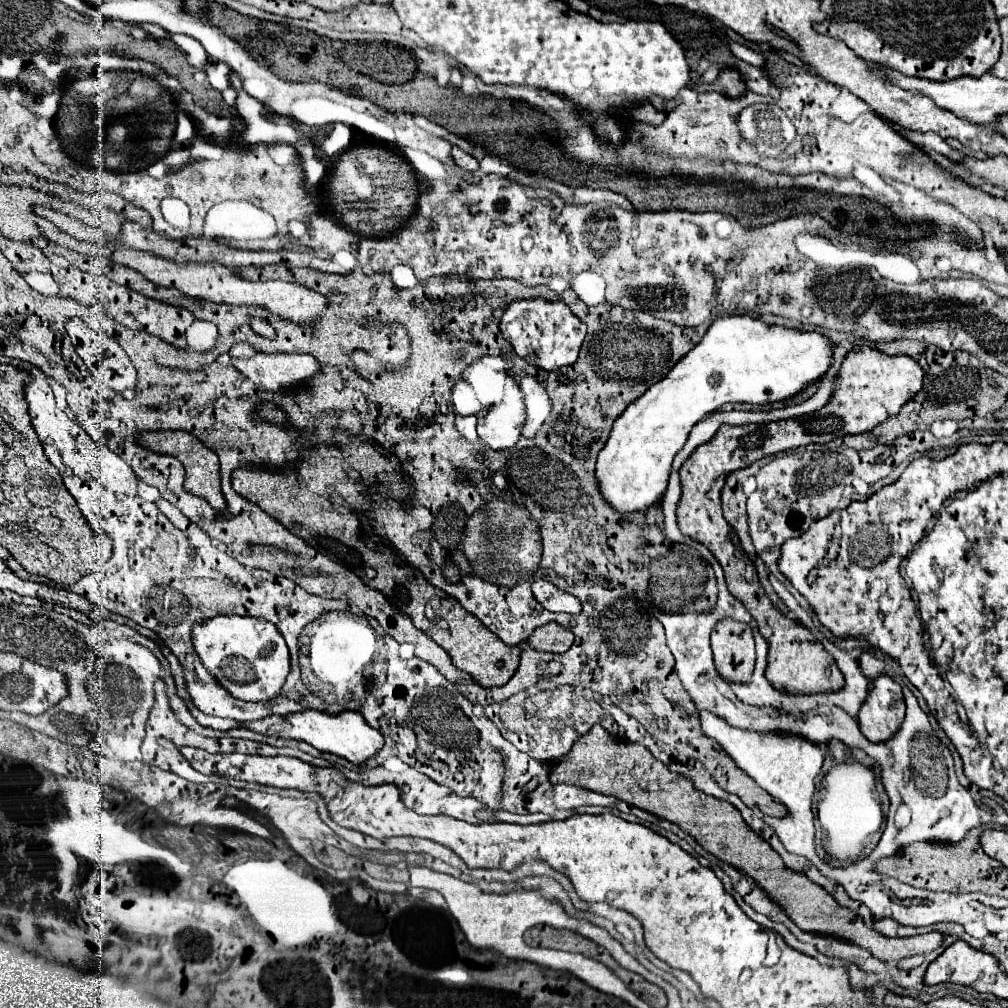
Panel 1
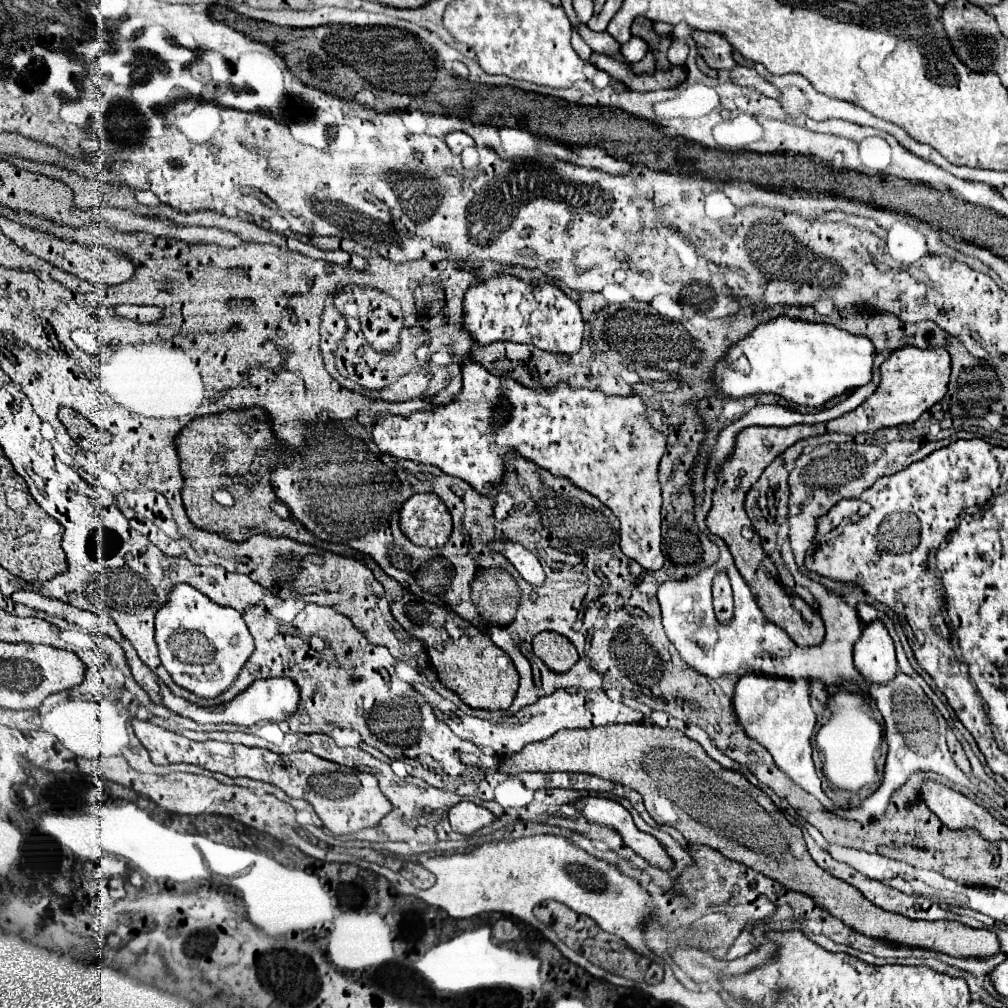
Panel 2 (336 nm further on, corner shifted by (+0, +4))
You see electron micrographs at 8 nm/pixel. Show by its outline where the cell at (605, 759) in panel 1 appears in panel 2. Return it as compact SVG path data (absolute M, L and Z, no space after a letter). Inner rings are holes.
M610 724L602 728L592 728L592 730L560 730L548 740L532 742L524 746L516 756L508 756L500 762L500 772L512 774L512 776L520 772L558 772L558 770L594 774L614 784L622 784L626 788L636 790L644 798L646 810L652 814L652 818L658 824L674 826L686 838L688 844L712 846L714 850L722 852L726 858L754 868L756 872L780 882L784 888L808 894L822 910L830 912L834 918L842 920L848 928L860 934L866 934L878 940L888 940L894 944L928 948L928 950L942 952L948 956L958 956L958 958L968 958L968 956L984 958L1000 950L1000 942L996 934L990 930L974 930L962 922L952 922L952 920L936 920L936 922L910 920L900 914L892 914L892 912L884 912L882 908L876 908L868 898L864 898L860 890L824 872L808 856L800 828L792 826L784 818L784 814L778 810L778 806L760 788L752 786L740 772L722 768L716 760L712 760L704 752L704 748L698 742L686 738L678 730L662 730L654 724Z

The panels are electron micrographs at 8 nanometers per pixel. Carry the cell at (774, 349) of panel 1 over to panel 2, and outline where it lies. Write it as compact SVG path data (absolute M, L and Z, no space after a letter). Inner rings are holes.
M778 316L758 324L714 364L714 396L738 400L754 394L778 394L790 404L818 408L838 394L868 384L872 356L874 346L866 336L848 334L832 324L812 324Z

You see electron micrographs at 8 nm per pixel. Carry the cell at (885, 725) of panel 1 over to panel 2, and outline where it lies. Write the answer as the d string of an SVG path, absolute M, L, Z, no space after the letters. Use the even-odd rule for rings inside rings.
M882 622L864 626L854 646L854 666L870 684L888 684L898 674L894 642Z

